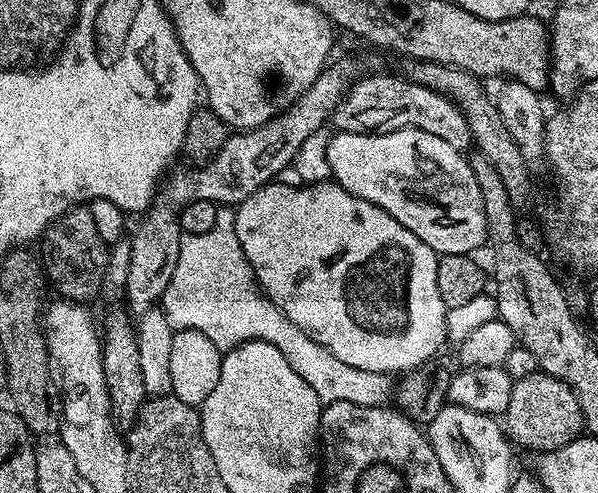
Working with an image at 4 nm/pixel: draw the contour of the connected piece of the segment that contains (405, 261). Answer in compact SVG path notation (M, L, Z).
M272 182L258 188L249 198L245 198L235 208L235 228L237 239L255 272L255 281L262 289L264 295L279 307L294 326L299 327L313 340L329 350L330 354L345 362L348 366L360 370L387 372L390 374L410 373L412 370L422 369L432 358L431 355L445 344L446 314L448 308L442 301L441 293L437 286L437 270L440 257L413 234L413 230L405 230L397 218L381 210L376 204L357 198L349 194L349 190L342 188L334 182L308 183L306 186L295 184L279 184Z

